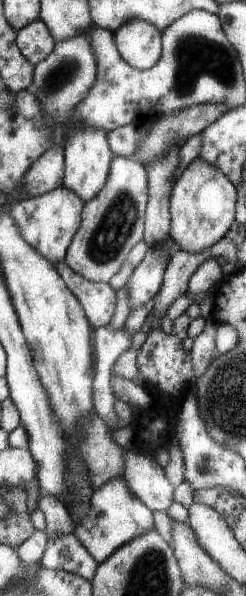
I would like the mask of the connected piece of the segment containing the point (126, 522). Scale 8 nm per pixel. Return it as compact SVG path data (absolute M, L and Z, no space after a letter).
M123 476L111 478L107 480L105 486L97 488L93 492L93 510L91 516L87 516L87 520L83 520L83 524L79 524L73 534L79 538L79 542L85 546L85 550L93 556L93 560L97 564L105 562L119 546L131 542L133 538L145 534L147 530L153 530L155 522L151 518L151 512L127 486Z

